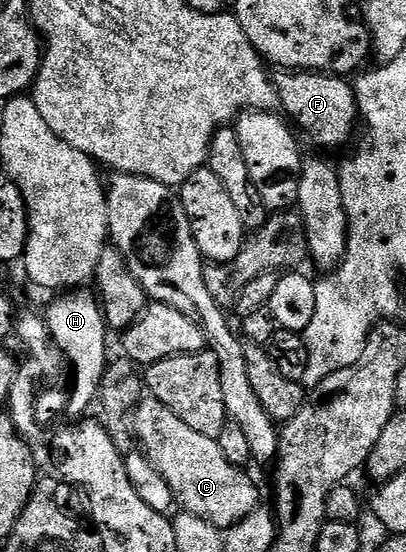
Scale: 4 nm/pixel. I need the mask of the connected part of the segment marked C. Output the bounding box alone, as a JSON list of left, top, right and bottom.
[130,400,257,532]

